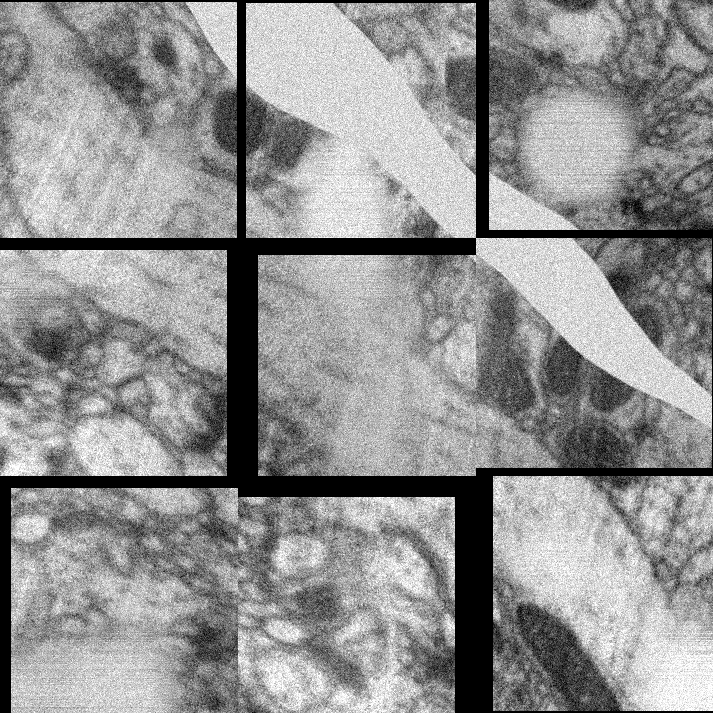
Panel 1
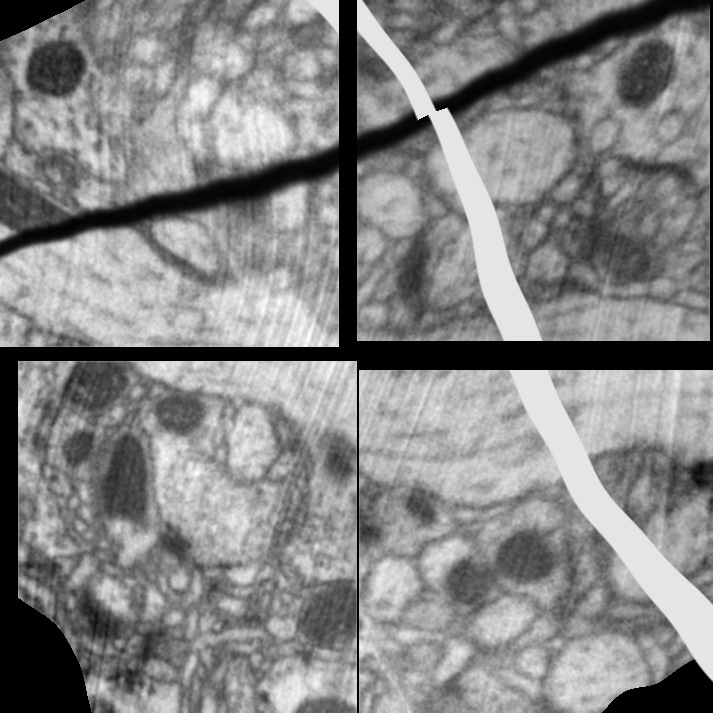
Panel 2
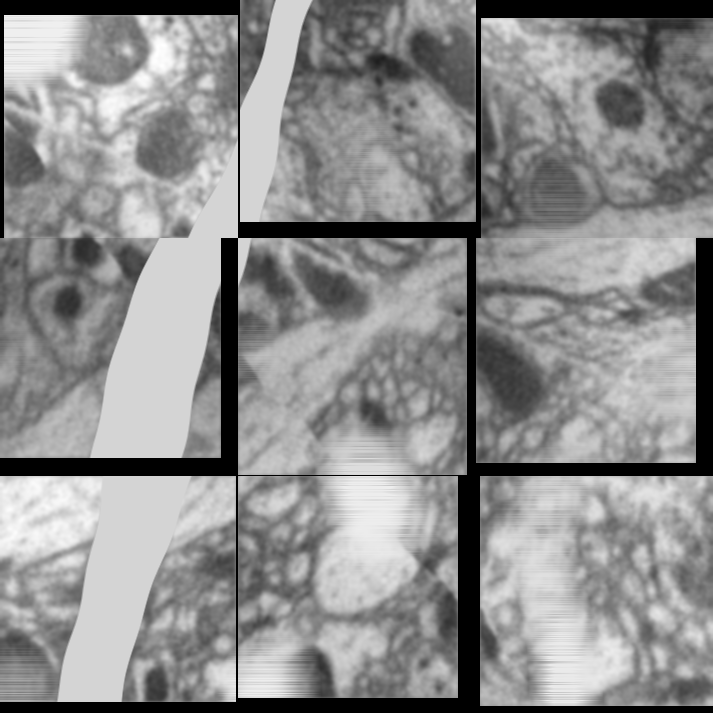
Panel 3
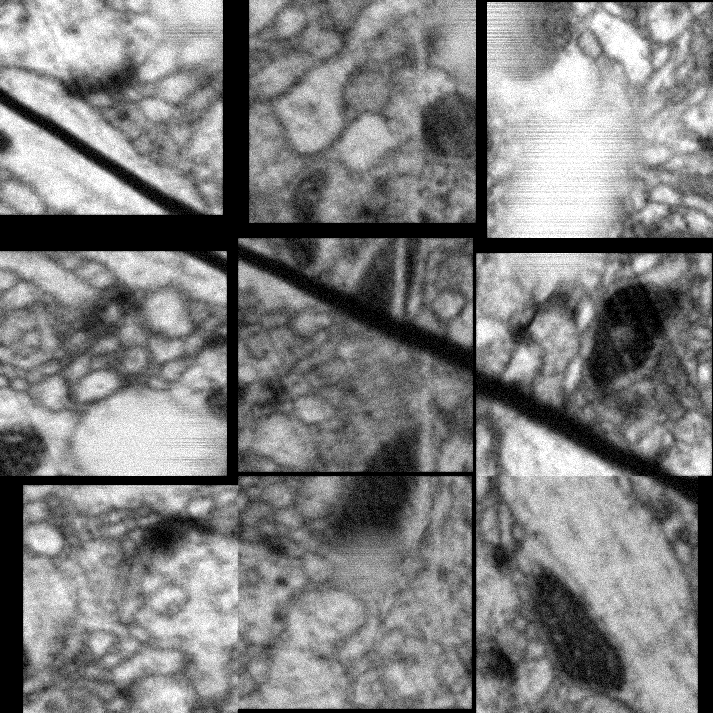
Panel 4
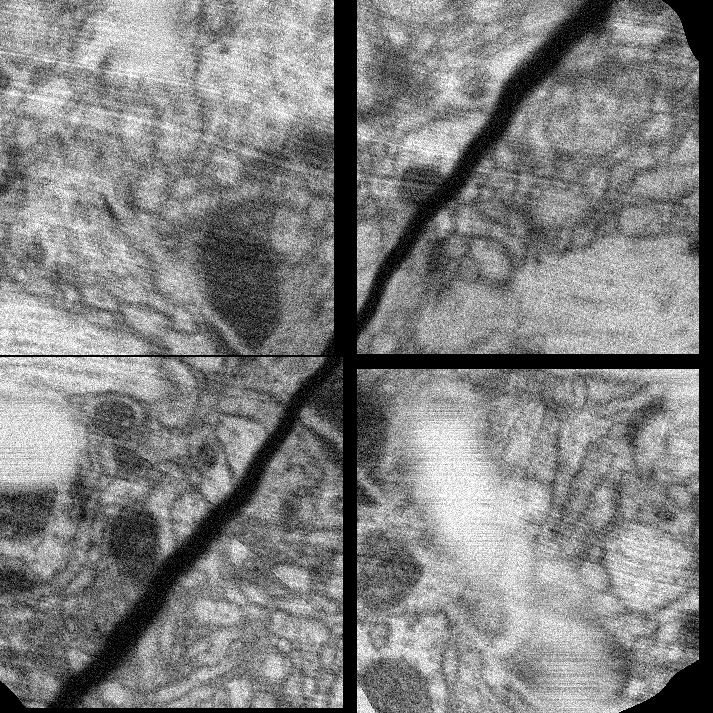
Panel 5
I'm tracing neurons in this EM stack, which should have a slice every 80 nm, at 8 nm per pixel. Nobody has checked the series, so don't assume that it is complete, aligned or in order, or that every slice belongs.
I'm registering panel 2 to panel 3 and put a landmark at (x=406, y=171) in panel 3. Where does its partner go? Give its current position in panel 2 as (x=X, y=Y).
(x=224, y=452)

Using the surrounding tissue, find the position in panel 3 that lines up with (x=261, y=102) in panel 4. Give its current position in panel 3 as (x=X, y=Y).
(x=51, y=286)

